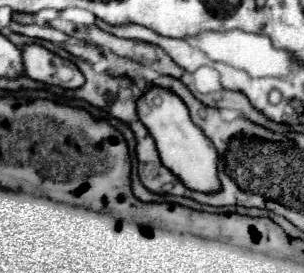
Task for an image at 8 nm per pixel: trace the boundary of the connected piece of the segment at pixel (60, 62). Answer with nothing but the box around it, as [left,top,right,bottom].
[22,45,84,89]

